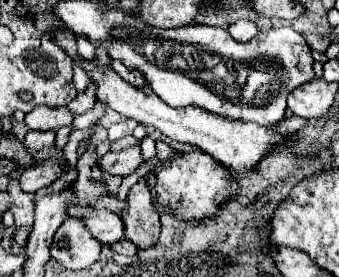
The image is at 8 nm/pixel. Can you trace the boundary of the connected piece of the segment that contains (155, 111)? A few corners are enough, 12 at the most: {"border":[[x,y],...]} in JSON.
{"border":[[75,35],[51,39],[123,117],[197,145],[237,173],[283,145],[275,127],[169,107],[149,85],[83,59]]}

